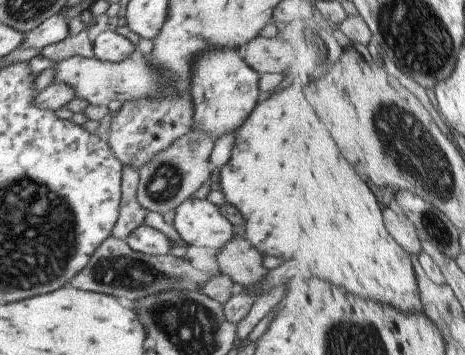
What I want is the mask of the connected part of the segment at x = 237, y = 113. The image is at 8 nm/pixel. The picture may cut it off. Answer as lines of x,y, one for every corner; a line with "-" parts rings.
237,50
203,51
195,57
191,67
193,127
206,133
212,140
239,131
263,97
258,89
260,74
246,64

